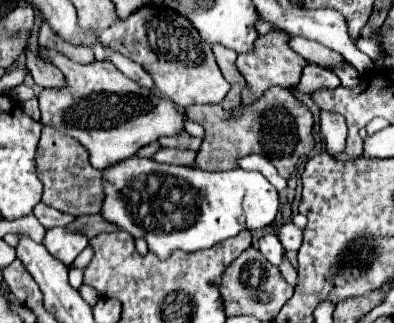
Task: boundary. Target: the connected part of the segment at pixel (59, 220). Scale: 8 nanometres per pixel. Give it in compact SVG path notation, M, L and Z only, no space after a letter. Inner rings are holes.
M43 202L37 204L37 208L35 208L35 216L37 216L37 220L39 220L45 228L67 226L67 224L71 224L71 222L75 220L75 216L71 216L71 214L63 214L63 212L59 212L59 210L55 210L55 208L43 204Z

